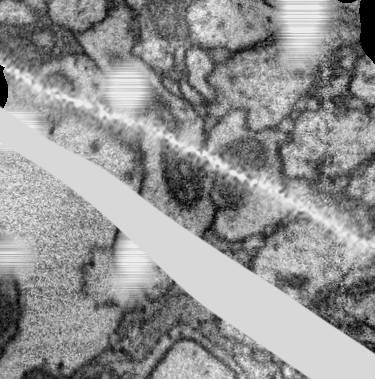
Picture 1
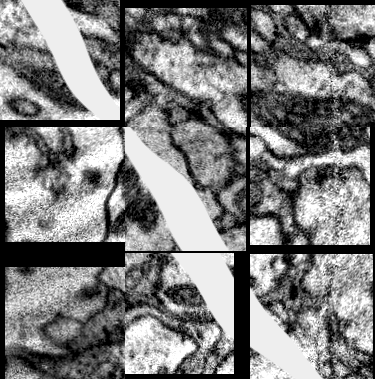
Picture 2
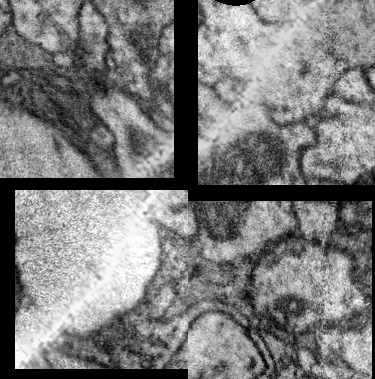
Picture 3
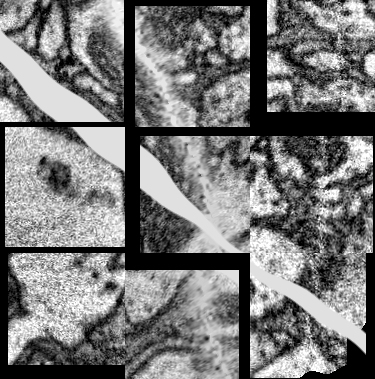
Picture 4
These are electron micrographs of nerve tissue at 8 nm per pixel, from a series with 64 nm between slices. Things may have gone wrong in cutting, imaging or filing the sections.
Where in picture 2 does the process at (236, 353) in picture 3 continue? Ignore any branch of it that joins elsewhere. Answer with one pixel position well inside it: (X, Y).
(149, 353)

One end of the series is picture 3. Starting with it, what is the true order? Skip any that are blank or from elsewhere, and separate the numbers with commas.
3, 1, 4, 2

